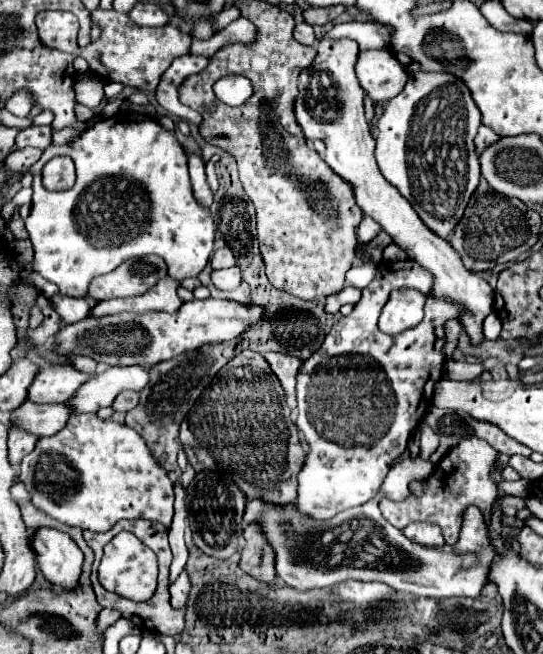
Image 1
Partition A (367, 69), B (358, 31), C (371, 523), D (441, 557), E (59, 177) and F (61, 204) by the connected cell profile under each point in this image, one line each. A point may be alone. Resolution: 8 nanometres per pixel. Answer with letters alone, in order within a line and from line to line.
A
B
C D
E
F

